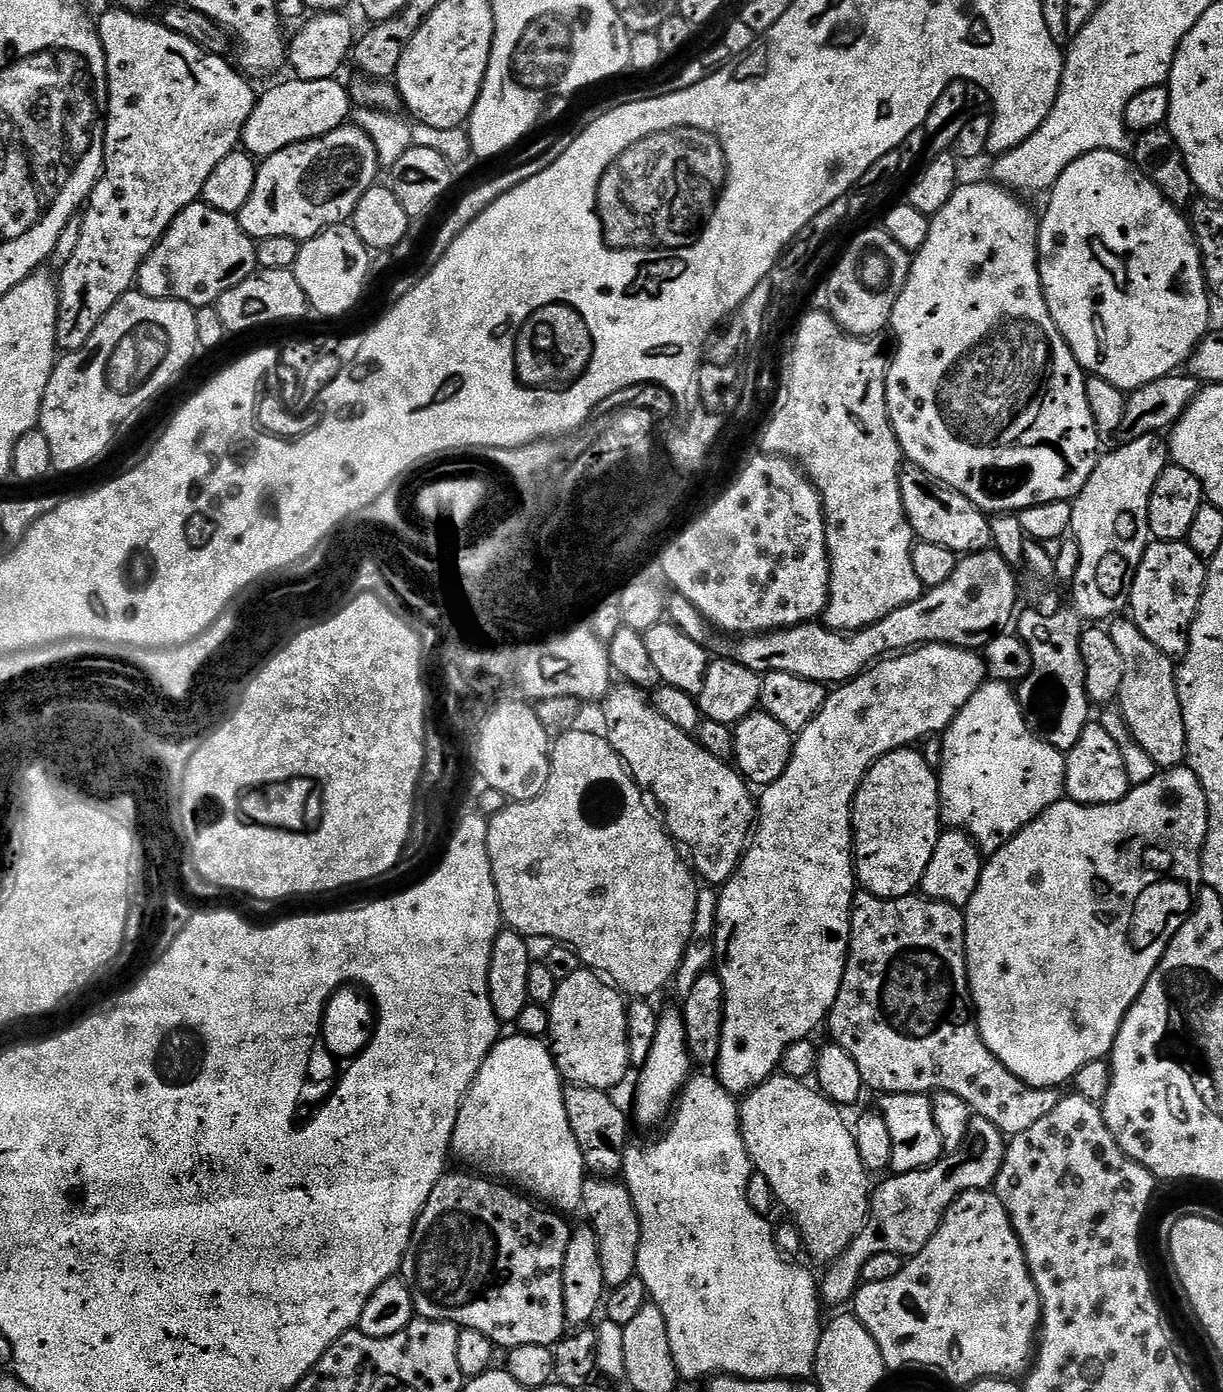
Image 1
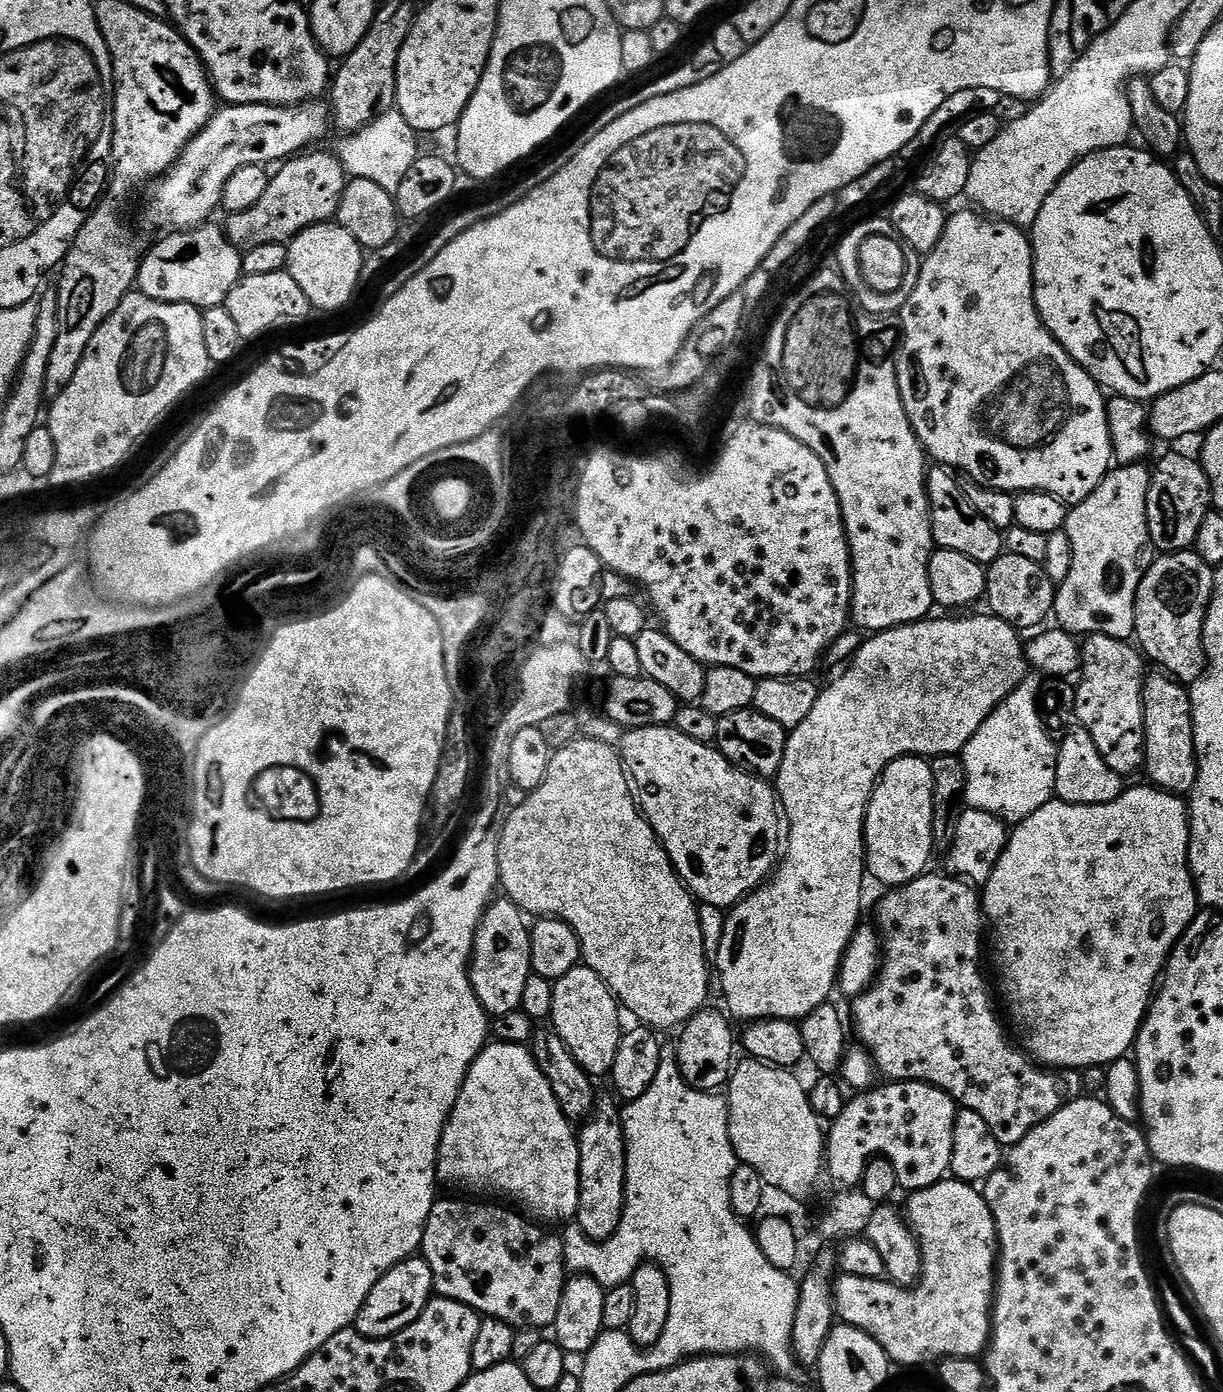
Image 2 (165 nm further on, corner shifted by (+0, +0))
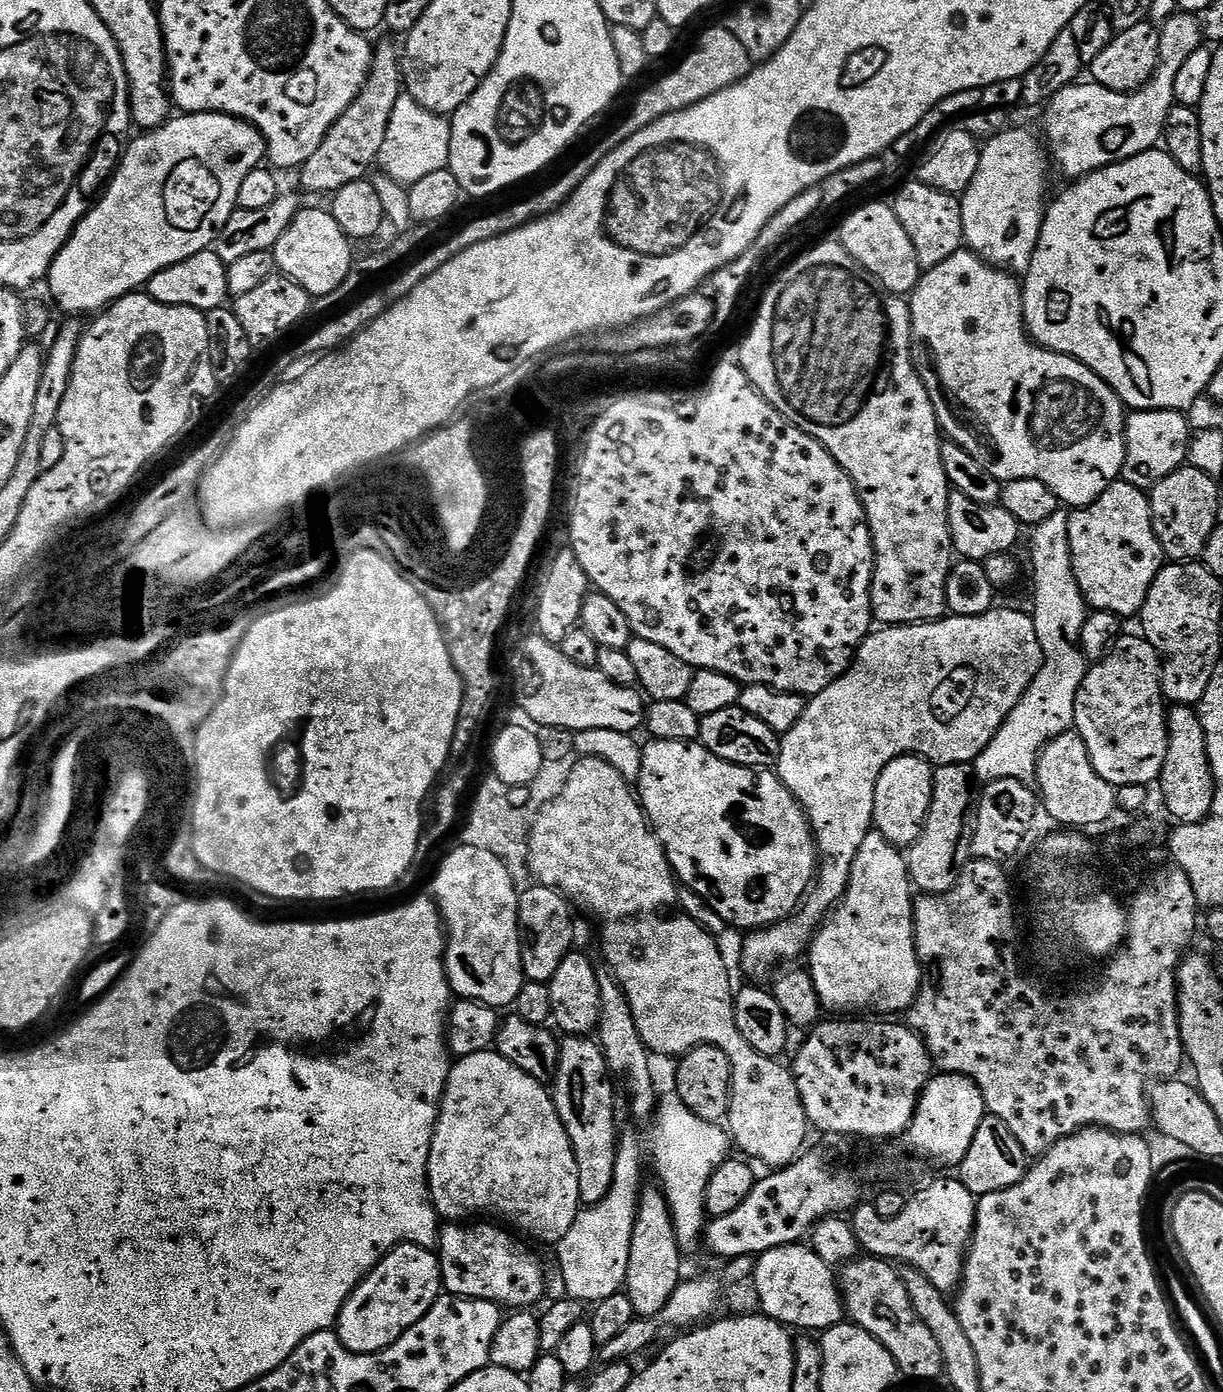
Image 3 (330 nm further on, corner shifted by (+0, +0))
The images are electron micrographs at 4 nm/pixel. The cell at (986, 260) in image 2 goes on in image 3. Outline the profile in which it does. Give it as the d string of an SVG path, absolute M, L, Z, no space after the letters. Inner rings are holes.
M961 250L950 254L946 262L927 269L921 275L915 290L910 294L910 307L912 310L912 361L917 374L922 378L930 394L930 402L936 411L936 420L940 423L941 433L958 446L962 446L962 450L966 450L966 454L970 454L974 462L986 466L990 474L994 474L994 478L1002 482L1018 478L1034 478L1038 482L1046 482L1046 486L1054 490L1061 505L1072 510L1092 504L1111 484L1121 479L1126 458L1126 438L1124 437L1126 406L1118 398L1118 394L1114 394L1111 386L1102 382L1102 378L1098 378L1098 374L1091 372L1082 362L1078 362L1073 356L1052 352L1036 343L1028 335L1028 330L1024 327L1022 284L1013 273L1006 272L1003 268L992 267L988 261L971 250Z

